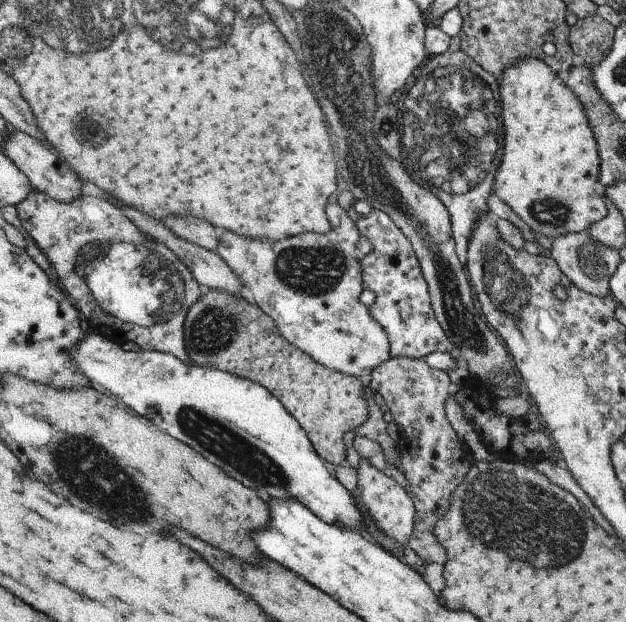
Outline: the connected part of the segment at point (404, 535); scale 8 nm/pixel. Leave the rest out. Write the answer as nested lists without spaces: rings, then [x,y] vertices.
[[[362,458],[359,463],[357,495],[361,499],[363,508],[367,508],[367,514],[375,520],[379,530],[383,530],[385,534],[403,545],[408,544],[416,525],[416,508],[413,499],[393,477],[374,467],[366,458]]]

